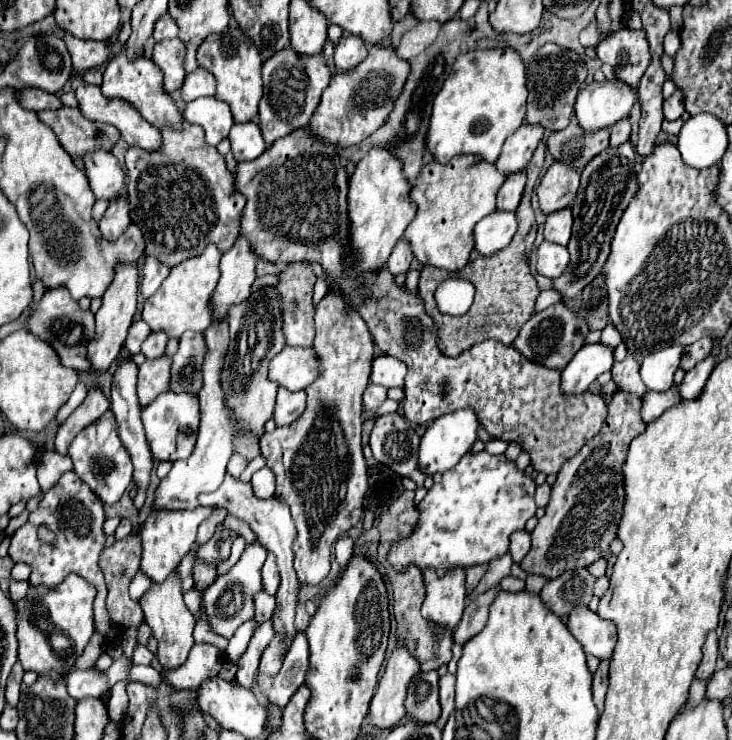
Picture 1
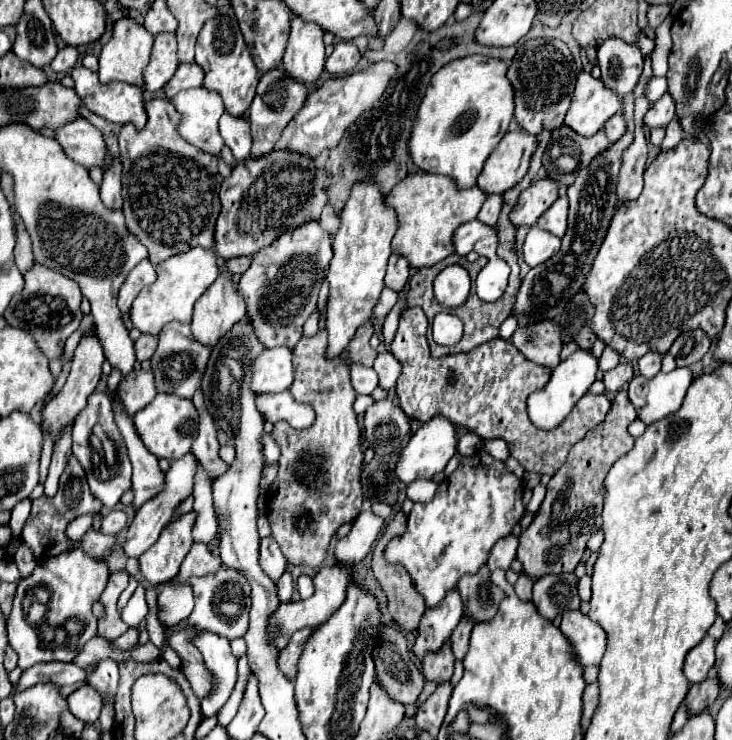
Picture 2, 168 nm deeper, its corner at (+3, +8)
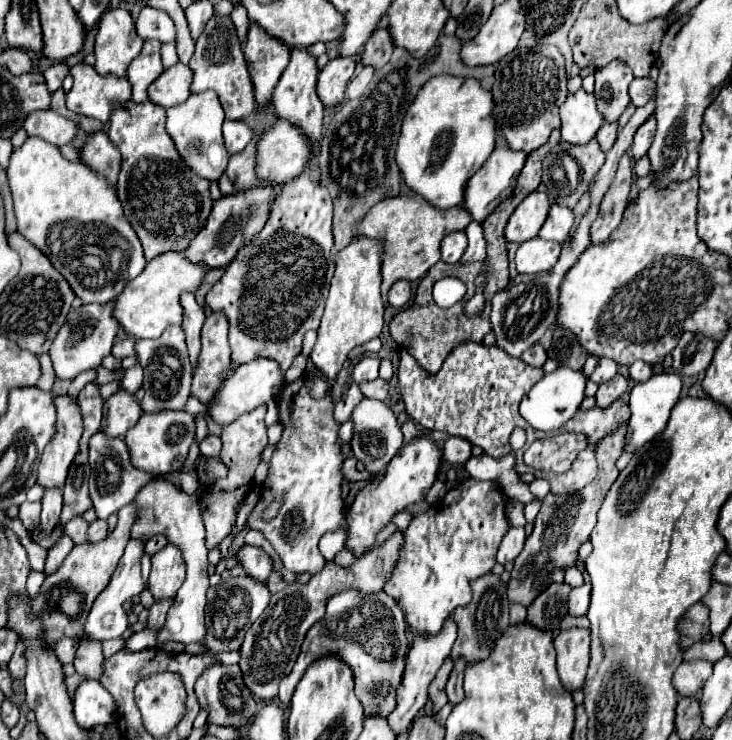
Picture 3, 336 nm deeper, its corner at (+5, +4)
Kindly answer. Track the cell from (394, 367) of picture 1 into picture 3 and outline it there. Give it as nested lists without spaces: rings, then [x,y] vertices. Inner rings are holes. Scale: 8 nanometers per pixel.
[[[377,378],[373,382],[365,382],[363,386],[359,386],[361,392],[367,396],[367,398],[375,398],[375,400],[387,400],[389,396],[389,382],[383,380],[383,378]]]

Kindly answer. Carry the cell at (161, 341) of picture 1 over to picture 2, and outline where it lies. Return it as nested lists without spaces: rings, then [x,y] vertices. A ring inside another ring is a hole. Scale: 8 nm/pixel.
[[[141,334],[141,338],[135,342],[135,356],[137,356],[137,362],[145,362],[153,356],[157,348],[157,336],[151,336],[151,334]]]

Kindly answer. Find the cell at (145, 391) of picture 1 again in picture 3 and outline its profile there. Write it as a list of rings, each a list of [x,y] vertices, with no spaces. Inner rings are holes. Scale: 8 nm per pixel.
[[[123,386],[105,400],[103,406],[103,430],[109,436],[125,436],[125,432],[135,426],[139,416],[143,414],[141,402],[135,394],[127,392]]]

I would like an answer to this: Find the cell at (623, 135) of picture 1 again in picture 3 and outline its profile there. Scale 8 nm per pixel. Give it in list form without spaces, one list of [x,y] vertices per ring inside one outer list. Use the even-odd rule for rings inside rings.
[[[605,122],[601,128],[599,128],[599,132],[597,132],[597,142],[599,142],[599,146],[601,146],[601,150],[603,152],[607,152],[611,146],[613,146],[613,142],[615,142],[615,138],[617,138],[617,130],[619,130],[619,126],[617,126],[617,122]]]

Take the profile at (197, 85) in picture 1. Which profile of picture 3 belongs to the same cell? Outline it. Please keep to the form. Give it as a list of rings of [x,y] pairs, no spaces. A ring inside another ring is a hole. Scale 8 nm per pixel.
[[[177,62],[175,66],[167,68],[151,86],[149,86],[149,100],[163,108],[171,108],[183,104],[191,94],[191,80],[193,72],[189,66]]]

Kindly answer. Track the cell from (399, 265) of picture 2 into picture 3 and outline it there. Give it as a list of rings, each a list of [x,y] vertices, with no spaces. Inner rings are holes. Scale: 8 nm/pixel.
[[[397,280],[397,282],[389,288],[387,298],[389,298],[389,304],[391,304],[393,308],[403,308],[403,306],[409,302],[409,298],[411,298],[411,282],[407,282],[407,280]]]

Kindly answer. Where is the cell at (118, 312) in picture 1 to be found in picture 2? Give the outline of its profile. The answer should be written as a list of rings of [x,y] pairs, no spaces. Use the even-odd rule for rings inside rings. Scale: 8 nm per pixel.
[[[89,336],[89,338],[81,338],[77,350],[75,350],[75,356],[71,360],[71,374],[65,382],[65,386],[61,388],[59,394],[55,394],[43,408],[41,412],[41,430],[43,432],[49,432],[53,442],[57,442],[57,438],[61,438],[63,430],[67,426],[71,426],[77,418],[77,414],[85,408],[87,404],[87,396],[95,390],[99,378],[101,378],[101,364],[105,362],[105,354],[103,354],[103,348],[101,348],[101,342],[97,336]]]

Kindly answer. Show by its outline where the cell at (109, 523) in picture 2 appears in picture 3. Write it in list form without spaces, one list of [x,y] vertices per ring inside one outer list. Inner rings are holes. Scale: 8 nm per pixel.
[[[95,520],[89,526],[89,540],[91,542],[101,542],[107,534],[109,534],[109,530],[107,530],[107,522],[105,520]]]

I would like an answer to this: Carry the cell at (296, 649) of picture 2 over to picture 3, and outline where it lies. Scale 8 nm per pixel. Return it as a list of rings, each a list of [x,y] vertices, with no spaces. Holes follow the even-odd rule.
[[[381,590],[371,596],[341,592],[329,598],[325,616],[311,626],[291,674],[279,684],[279,700],[283,706],[289,706],[293,690],[307,666],[329,652],[337,652],[355,670],[355,694],[363,702],[367,716],[377,708],[381,714],[389,714],[397,706],[397,688],[401,686],[405,672],[407,636],[405,616],[391,596]]]

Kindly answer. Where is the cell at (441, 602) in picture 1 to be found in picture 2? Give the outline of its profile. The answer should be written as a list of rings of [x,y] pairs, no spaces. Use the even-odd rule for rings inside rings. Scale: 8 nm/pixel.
[[[451,590],[437,608],[425,610],[419,628],[417,640],[413,644],[413,654],[423,660],[425,654],[441,650],[441,646],[451,638],[459,620],[463,618],[463,604],[457,590]]]

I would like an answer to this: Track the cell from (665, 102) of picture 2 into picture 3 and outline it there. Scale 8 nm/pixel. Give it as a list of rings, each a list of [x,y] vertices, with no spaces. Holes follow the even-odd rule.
[[[649,116],[649,118],[639,126],[639,130],[635,132],[635,138],[633,138],[631,156],[633,156],[635,160],[639,160],[641,156],[647,154],[651,142],[653,142],[653,136],[655,136],[655,116]]]

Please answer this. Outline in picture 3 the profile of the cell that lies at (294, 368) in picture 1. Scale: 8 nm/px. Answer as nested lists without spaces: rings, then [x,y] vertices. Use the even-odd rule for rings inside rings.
[[[255,358],[253,362],[241,364],[235,374],[223,384],[223,388],[217,392],[217,396],[211,400],[211,418],[219,424],[231,424],[239,414],[249,412],[261,404],[267,404],[269,400],[273,400],[273,390],[277,386],[281,386],[283,380],[283,372],[279,370],[279,364],[271,358]]]

